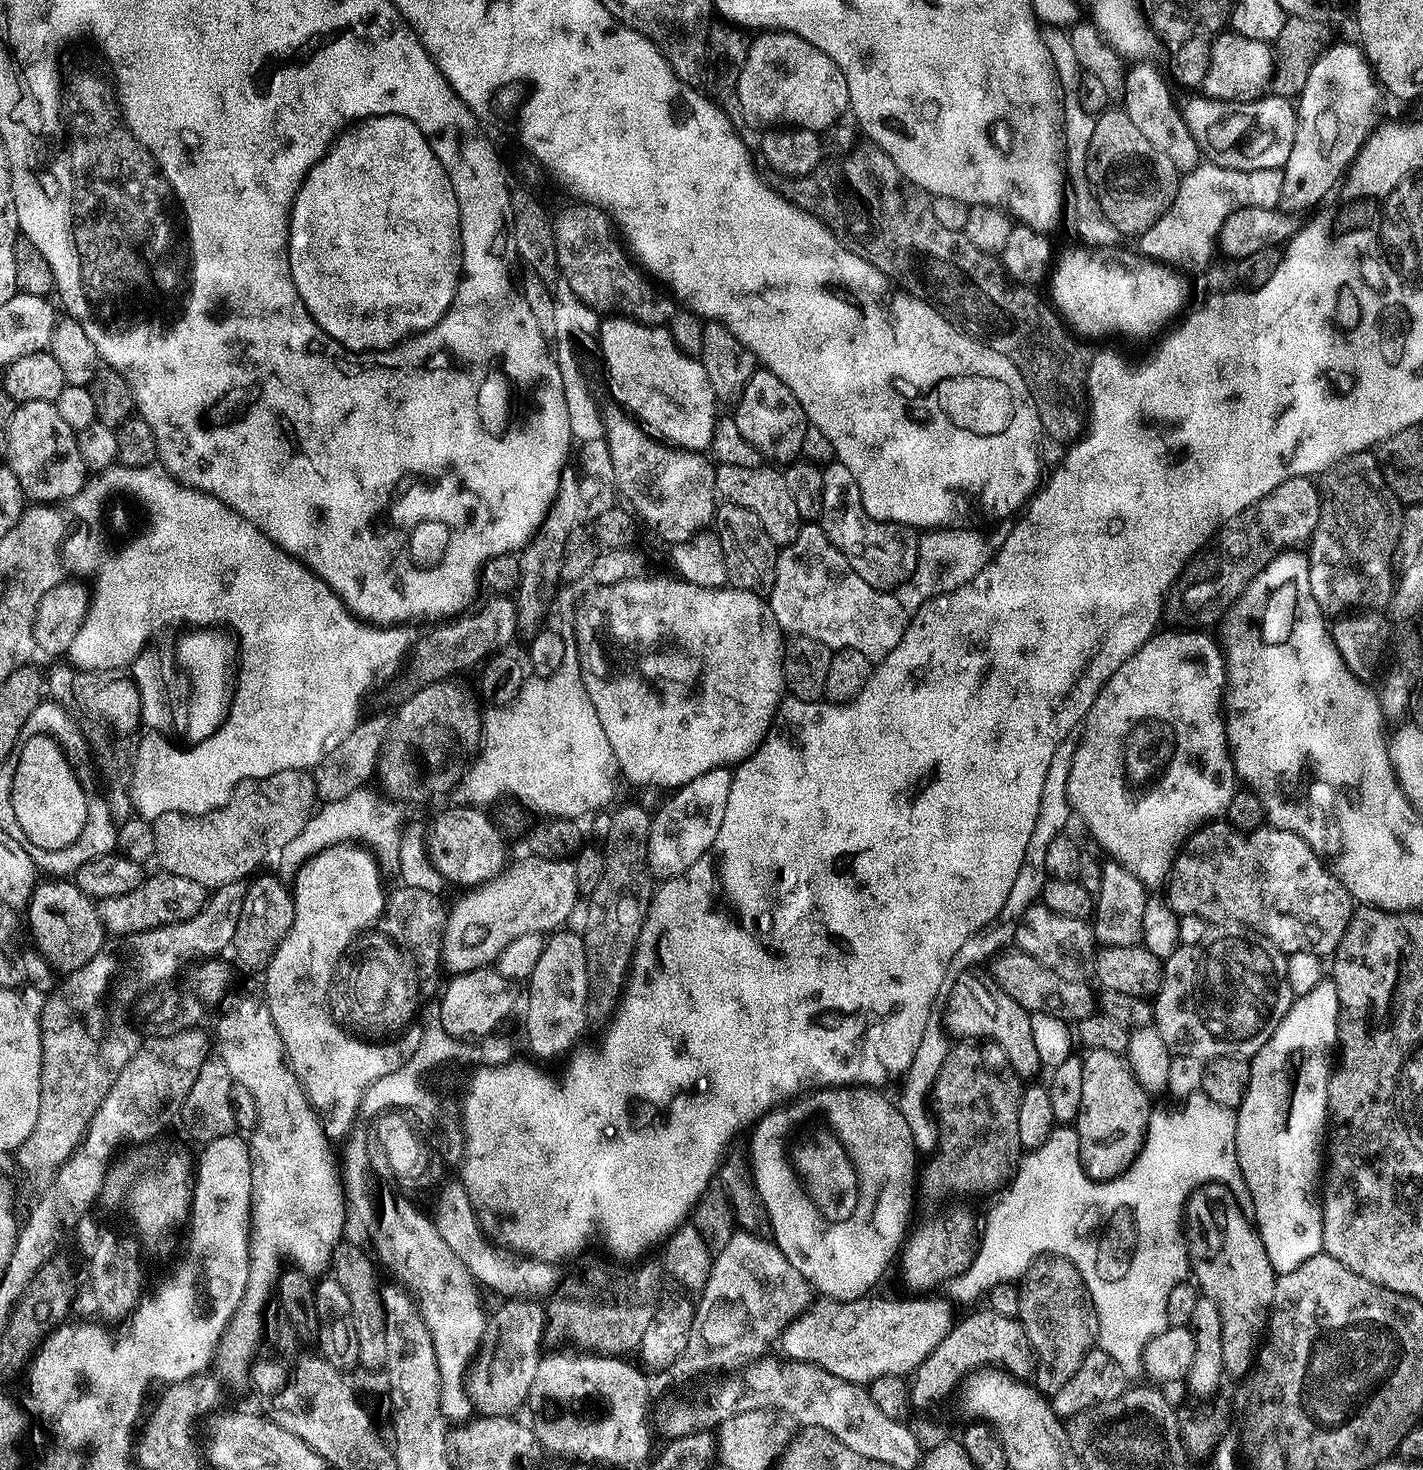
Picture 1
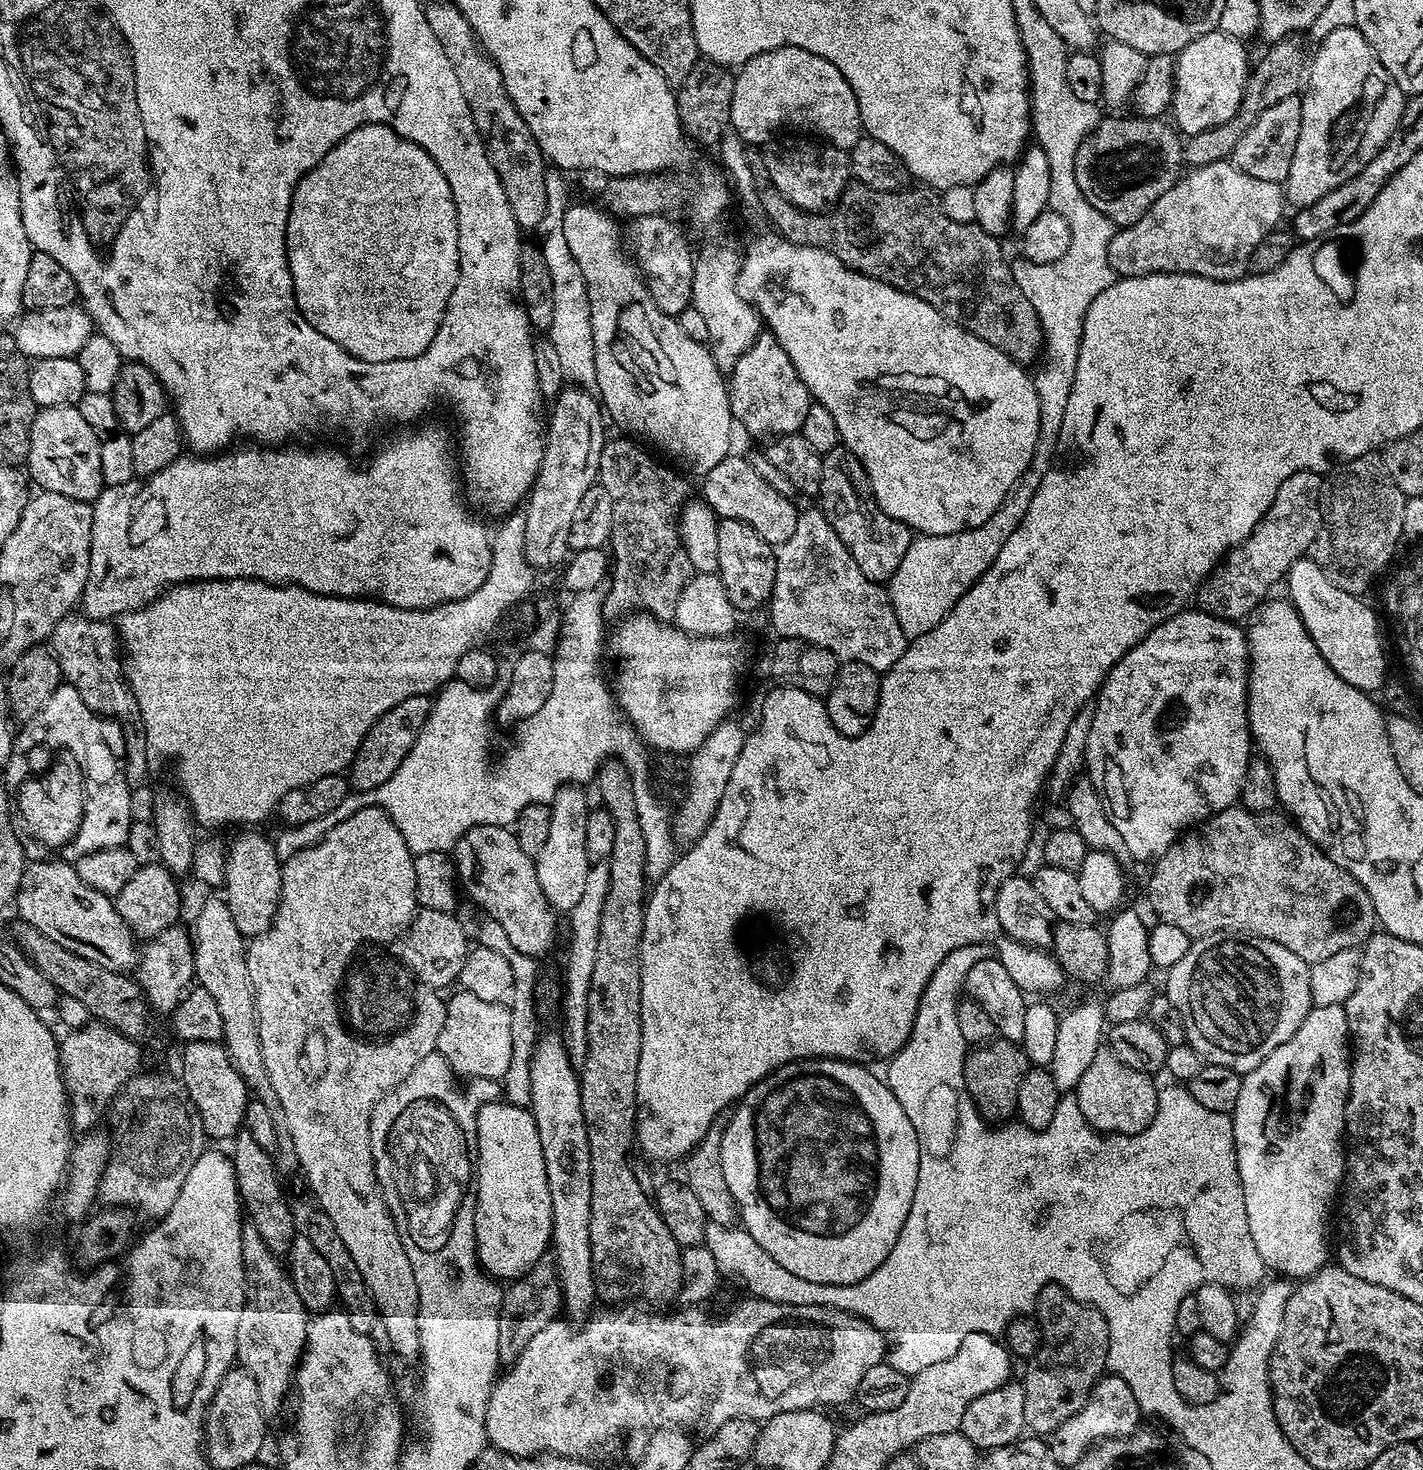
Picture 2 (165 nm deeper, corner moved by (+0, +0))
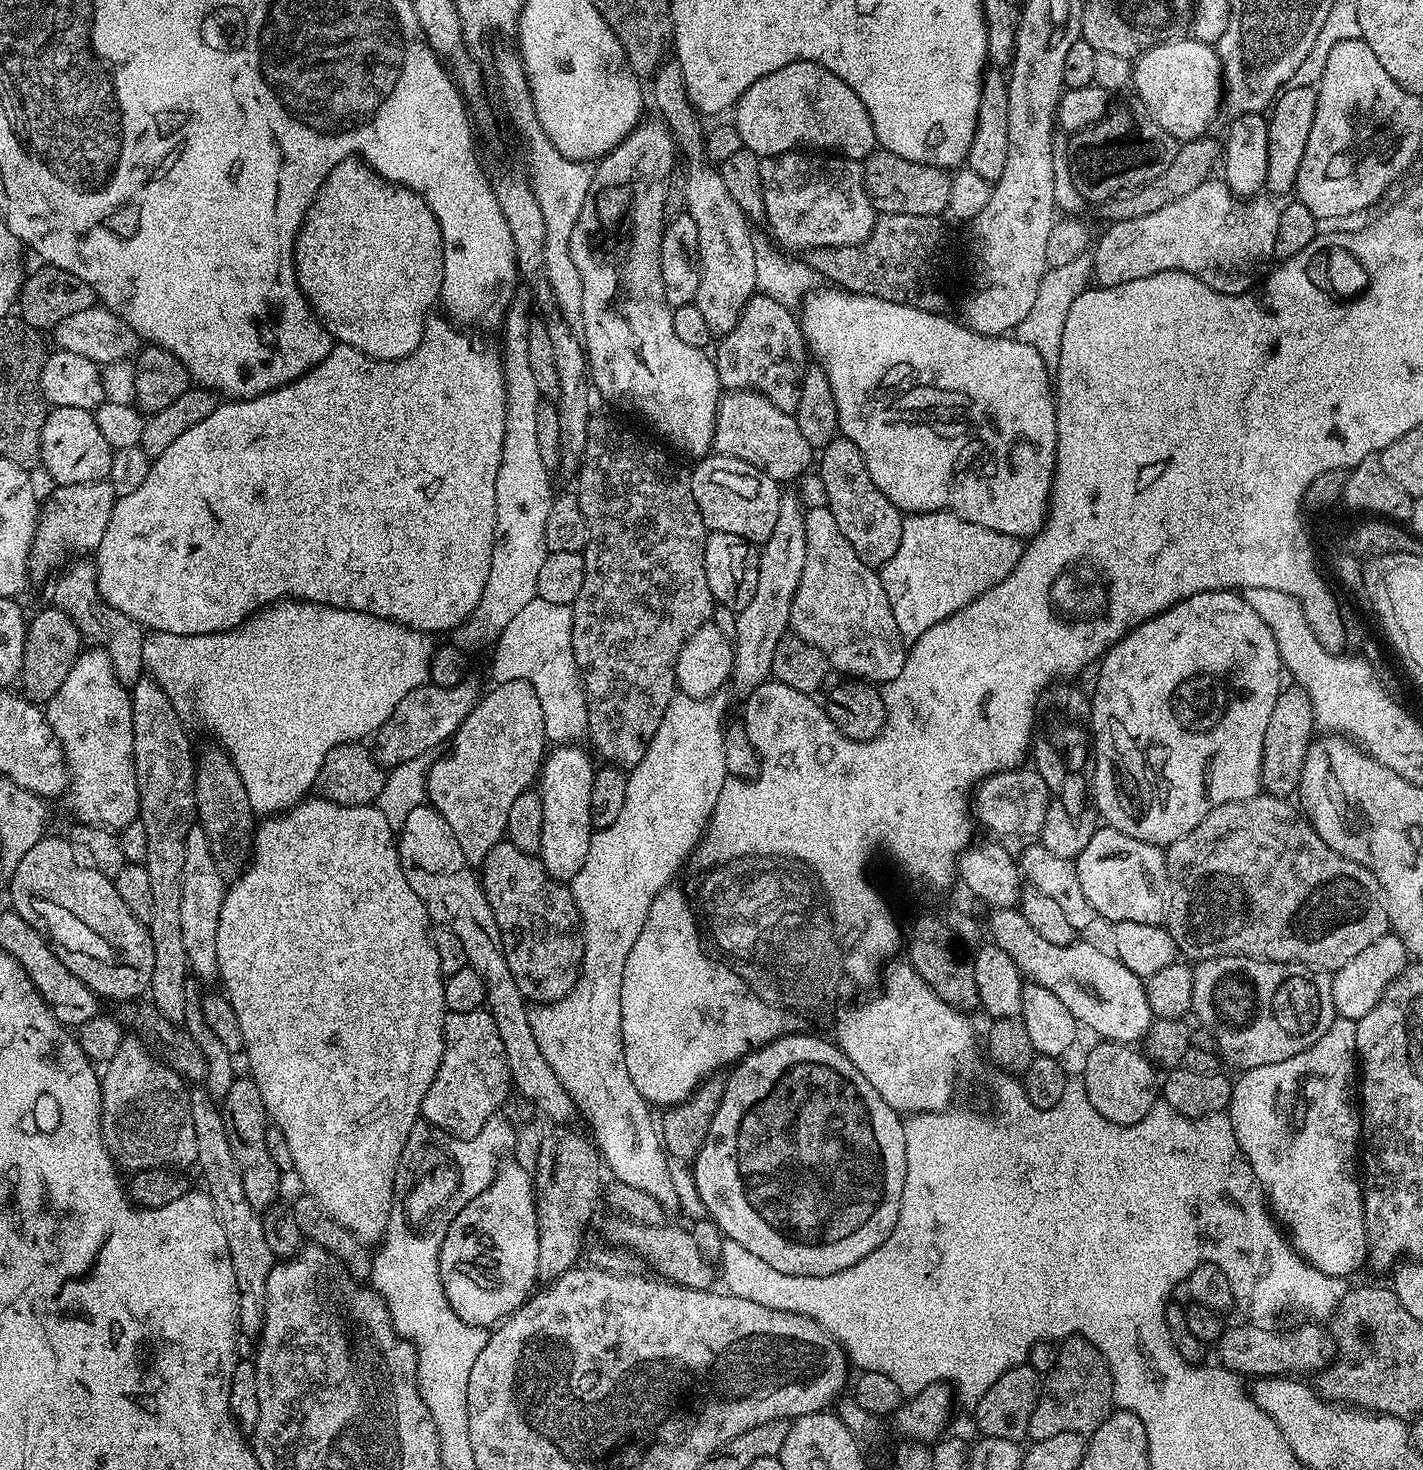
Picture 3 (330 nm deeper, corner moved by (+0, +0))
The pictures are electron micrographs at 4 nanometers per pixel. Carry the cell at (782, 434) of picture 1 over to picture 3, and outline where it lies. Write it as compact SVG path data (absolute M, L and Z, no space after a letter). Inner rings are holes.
M763 295L751 296L738 318L738 326L730 334L719 337L714 359L721 389L760 392L778 410L798 410L800 383L810 356L806 351L804 332L797 313Z

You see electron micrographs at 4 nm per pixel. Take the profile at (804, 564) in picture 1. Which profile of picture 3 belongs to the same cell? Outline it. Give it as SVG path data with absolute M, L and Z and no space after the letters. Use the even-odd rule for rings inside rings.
M814 507L805 513L804 521L806 522L806 566L802 566L802 582L798 582L798 590L794 594L794 606L792 607L791 631L798 638L802 638L806 642L810 642L810 646L818 646L818 650L822 650L822 654L826 654L829 665L833 669L836 668L840 672L845 672L845 677L855 678L860 682L891 682L894 678L898 678L898 674L902 674L904 669L904 658L906 655L906 641L901 636L898 626L894 622L894 614L890 610L890 602L886 598L886 590L882 586L877 569L871 568L866 562L862 562L862 558L858 558L858 554L854 554L854 546L850 546L850 542L846 542L846 538L842 534L842 530L838 530L838 522L834 522L834 516L828 508Z

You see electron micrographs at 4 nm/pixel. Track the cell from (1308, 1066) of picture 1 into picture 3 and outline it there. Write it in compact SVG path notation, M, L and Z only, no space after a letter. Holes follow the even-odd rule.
M1338 1018L1314 1046L1294 1054L1294 1058L1250 1068L1239 1075L1226 1115L1232 1120L1242 1154L1266 1193L1273 1217L1286 1229L1292 1247L1322 1274L1352 1278L1368 1262L1364 1190L1358 1171L1362 1116L1358 1111L1356 1021Z

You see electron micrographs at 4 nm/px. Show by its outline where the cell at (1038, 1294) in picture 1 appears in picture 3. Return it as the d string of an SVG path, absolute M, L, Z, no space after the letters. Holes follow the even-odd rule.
M1069 1336L1059 1345L1057 1364L1052 1372L1043 1377L1038 1406L1034 1406L1034 1414L1030 1418L1027 1439L1035 1442L1046 1438L1054 1438L1054 1434L1066 1434L1067 1432L1091 1434L1098 1430L1098 1426L1102 1426L1102 1422L1106 1422L1106 1418L1111 1416L1113 1411L1114 1386L1104 1356L1088 1340L1083 1340L1081 1336Z

